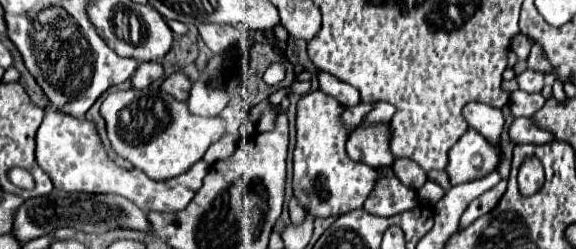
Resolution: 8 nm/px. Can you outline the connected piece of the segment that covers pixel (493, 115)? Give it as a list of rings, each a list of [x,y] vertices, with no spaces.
[[[467,103],[463,107],[463,117],[467,119],[469,127],[481,133],[491,145],[501,143],[501,131],[505,125],[501,109],[495,109],[487,103]]]

